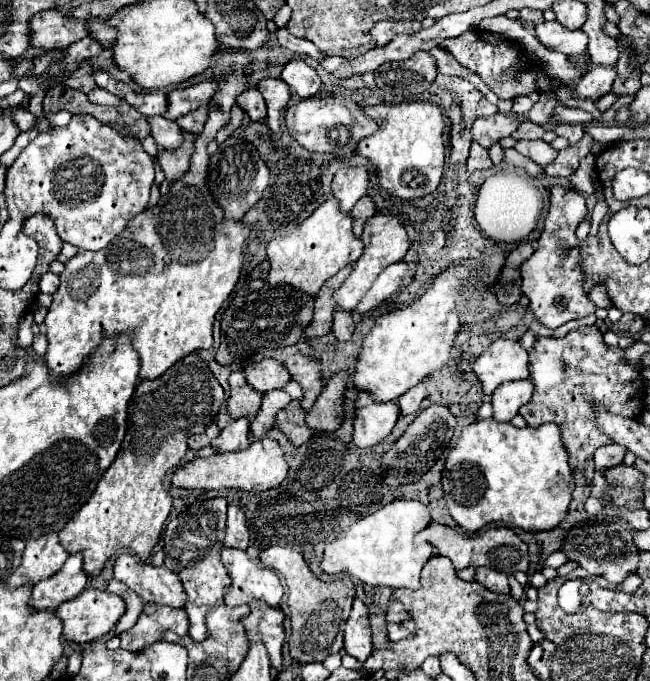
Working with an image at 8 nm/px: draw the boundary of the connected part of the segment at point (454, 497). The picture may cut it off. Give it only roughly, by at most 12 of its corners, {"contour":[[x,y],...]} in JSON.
{"contour":[[490,418],[442,474],[468,532],[542,532],[576,484],[560,426]]}

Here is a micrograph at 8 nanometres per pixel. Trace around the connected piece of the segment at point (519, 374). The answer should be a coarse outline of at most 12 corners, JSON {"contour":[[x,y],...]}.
{"contour":[[494,340],[474,362],[482,392],[526,380],[528,352]]}

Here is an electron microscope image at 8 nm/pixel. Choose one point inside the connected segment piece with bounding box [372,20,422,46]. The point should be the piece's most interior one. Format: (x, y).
(383, 32)

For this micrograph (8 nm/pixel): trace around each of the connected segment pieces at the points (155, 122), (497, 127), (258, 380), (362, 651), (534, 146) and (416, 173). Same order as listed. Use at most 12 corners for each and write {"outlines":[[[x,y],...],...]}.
{"outlines":[[[162,116],[150,118],[150,136],[160,148],[176,150],[180,126]],[[506,114],[478,118],[470,130],[472,142],[490,148],[512,136],[518,118]],[[272,358],[244,366],[248,384],[260,394],[284,388],[290,374]],[[358,598],[344,628],[344,650],[358,662],[372,654],[368,608]],[[520,140],[514,146],[538,166],[548,166],[558,152],[544,140]],[[366,106],[356,150],[402,200],[432,194],[446,162],[442,110]]]}

